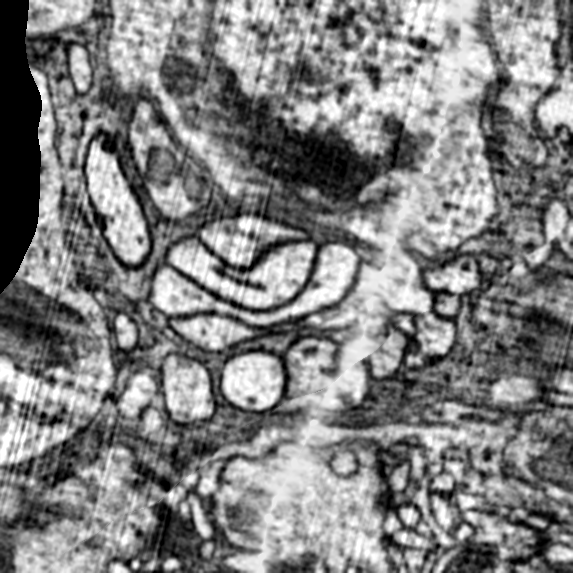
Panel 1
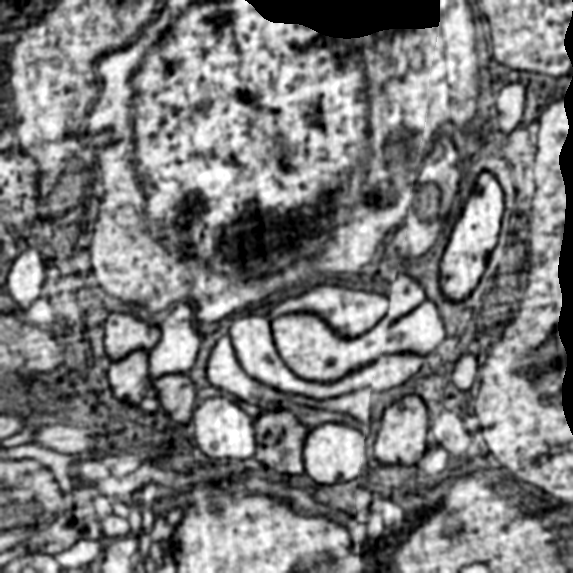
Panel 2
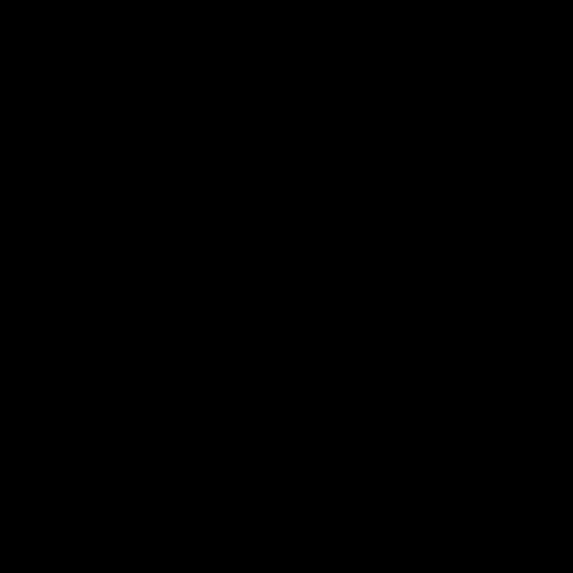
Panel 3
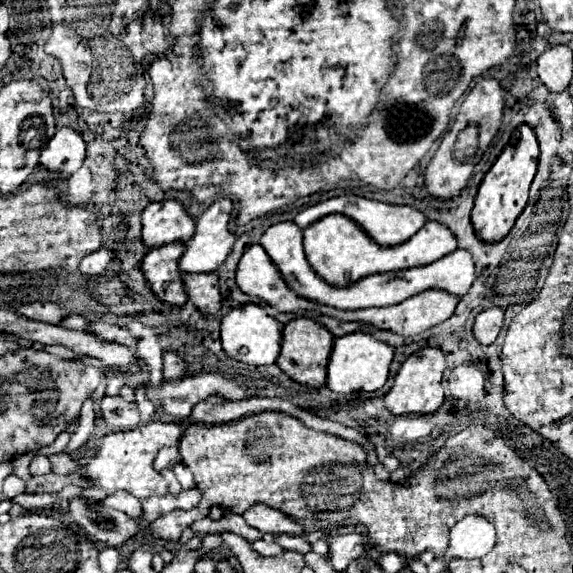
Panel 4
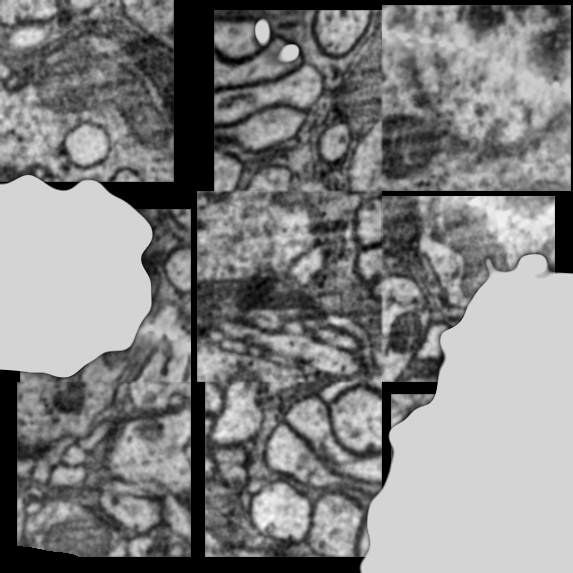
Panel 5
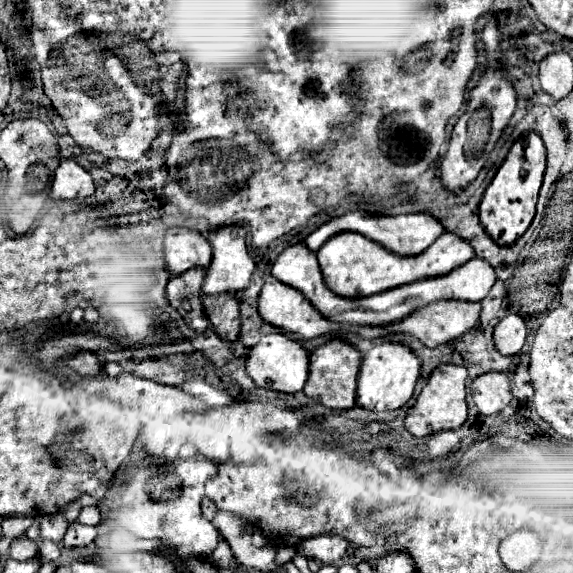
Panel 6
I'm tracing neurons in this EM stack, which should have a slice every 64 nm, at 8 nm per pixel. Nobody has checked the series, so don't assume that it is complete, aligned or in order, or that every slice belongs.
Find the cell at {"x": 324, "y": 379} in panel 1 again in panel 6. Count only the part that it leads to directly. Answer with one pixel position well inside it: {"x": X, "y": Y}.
{"x": 334, "y": 367}

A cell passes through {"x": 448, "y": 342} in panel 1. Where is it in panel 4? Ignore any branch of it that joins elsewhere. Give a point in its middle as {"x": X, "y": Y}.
{"x": 161, "y": 266}

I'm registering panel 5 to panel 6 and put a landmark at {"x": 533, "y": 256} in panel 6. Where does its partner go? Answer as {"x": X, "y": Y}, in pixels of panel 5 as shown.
{"x": 364, "y": 62}

